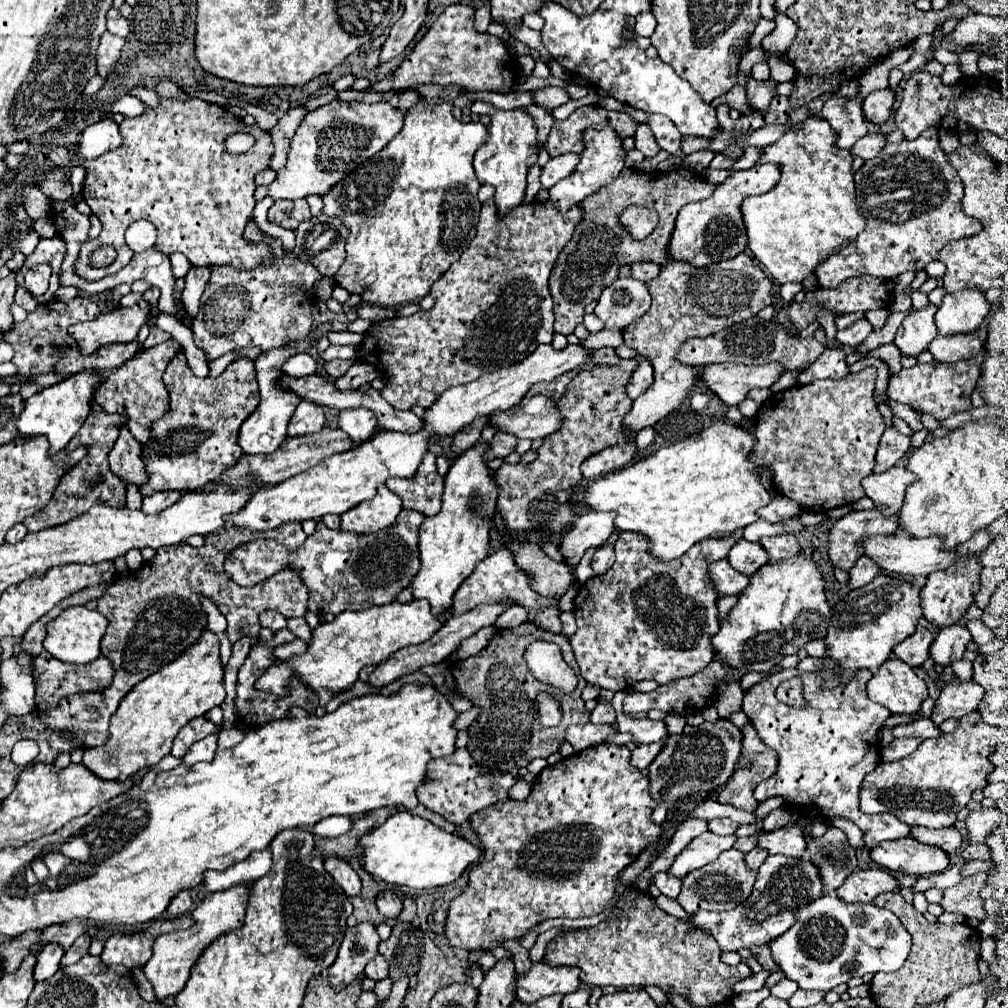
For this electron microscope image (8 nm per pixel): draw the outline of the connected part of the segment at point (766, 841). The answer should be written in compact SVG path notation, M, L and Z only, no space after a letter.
M795 825L757 835L757 839L759 847L767 849L771 855L787 855L793 859L801 859L805 855L805 837Z

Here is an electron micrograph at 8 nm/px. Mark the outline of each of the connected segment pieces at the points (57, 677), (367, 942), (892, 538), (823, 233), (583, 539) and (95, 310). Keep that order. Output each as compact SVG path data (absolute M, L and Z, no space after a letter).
M43 651L41 655L35 657L33 677L35 677L36 685L36 707L38 710L46 711L56 708L63 697L69 697L73 693L105 689L111 683L111 679L113 679L113 665L105 657L99 657L93 663L89 663L89 665L71 665L71 663L59 661L53 655L49 655L47 651Z
M359 923L345 931L345 939L337 953L337 959L327 969L333 991L345 989L363 973L365 965L377 955L379 941L381 939L377 935L377 929L371 923Z
M901 533L895 535L881 535L881 537L867 537L861 541L863 545L863 555L873 559L881 569L891 571L891 573L903 573L903 575L929 575L939 569L947 569L953 559L957 557L955 551L943 551L941 549L941 539L939 537L925 537L925 539L915 539L915 537L901 537Z
M809 117L801 125L787 129L781 139L761 149L757 165L777 163L781 167L781 179L765 195L745 199L741 203L741 213L747 231L747 247L777 283L801 283L807 275L815 273L815 267L821 261L839 251L837 247L845 247L865 229L865 219L857 213L855 205L855 183L851 175L853 157L849 151L839 149L835 145L835 139L837 135L825 119Z
M589 511L581 517L575 517L573 523L569 525L567 533L563 533L563 539L559 543L559 553L565 561L565 565L569 565L569 569L573 571L573 583L577 583L575 579L575 567L579 563L579 559L585 555L585 551L589 547L599 547L607 541L607 537L615 531L613 527L613 513L605 513L605 511Z
M75 297L75 299L67 301L67 303L61 303L61 301L45 303L37 311L29 313L23 323L15 323L13 331L9 331L9 333L3 335L3 341L11 343L13 349L15 349L15 355L13 355L11 361L17 365L19 375L41 375L41 373L73 375L73 373L91 371L91 369L95 369L95 371L107 371L107 369L117 369L125 361L133 359L133 355L139 353L139 343L137 341L105 345L97 353L87 355L87 357L77 351L75 339L71 339L69 333L67 333L69 325L91 321L97 315L99 315L99 307L91 299Z

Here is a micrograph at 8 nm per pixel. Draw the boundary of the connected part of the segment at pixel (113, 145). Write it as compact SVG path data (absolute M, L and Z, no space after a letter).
M105 117L95 125L89 125L83 133L81 133L81 141L79 141L79 153L85 159L97 159L99 155L113 151L121 145L121 133L119 133L119 125L111 119Z

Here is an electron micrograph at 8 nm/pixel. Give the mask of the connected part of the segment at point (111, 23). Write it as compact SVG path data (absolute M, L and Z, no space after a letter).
M113 7L107 11L107 31L113 35L119 35L119 37L125 37L129 33L127 19Z

